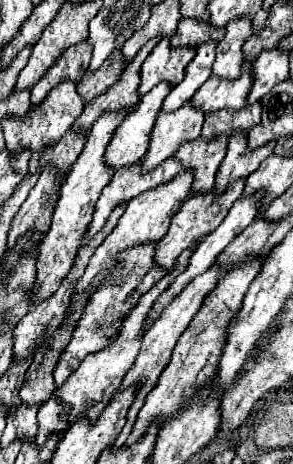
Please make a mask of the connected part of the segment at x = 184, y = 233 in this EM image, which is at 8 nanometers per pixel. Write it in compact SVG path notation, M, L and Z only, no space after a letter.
M236 180L236 184L228 186L228 192L224 192L224 196L216 196L214 192L204 192L204 196L190 196L182 208L178 210L178 214L172 218L172 224L168 228L168 234L160 240L160 244L156 246L156 264L160 264L166 270L172 270L176 264L176 258L188 248L192 246L196 240L204 240L206 234L214 232L216 226L224 220L224 216L228 214L230 206L244 194L244 180Z

